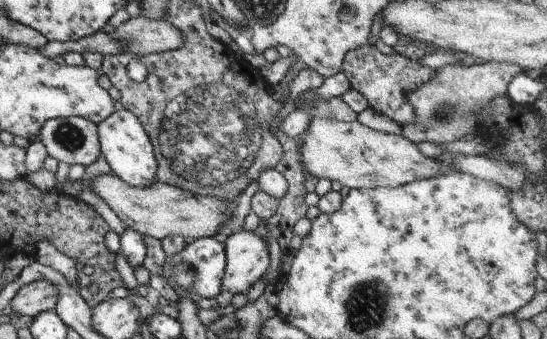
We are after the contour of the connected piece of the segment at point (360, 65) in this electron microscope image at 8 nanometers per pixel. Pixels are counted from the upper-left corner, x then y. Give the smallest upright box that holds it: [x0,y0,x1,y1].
[341,43,436,127]

